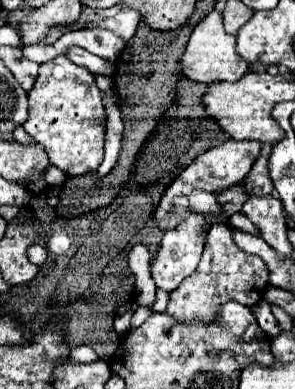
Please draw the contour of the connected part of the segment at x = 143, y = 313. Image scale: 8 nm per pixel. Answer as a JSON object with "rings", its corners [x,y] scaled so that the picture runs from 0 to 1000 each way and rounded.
{"rings":[[[471,787],[447,815],[444,833],[434,841],[431,851],[403,856],[403,871],[417,871],[417,861],[431,861],[437,851],[447,851],[451,846],[471,841],[515,805],[515,789]]]}

